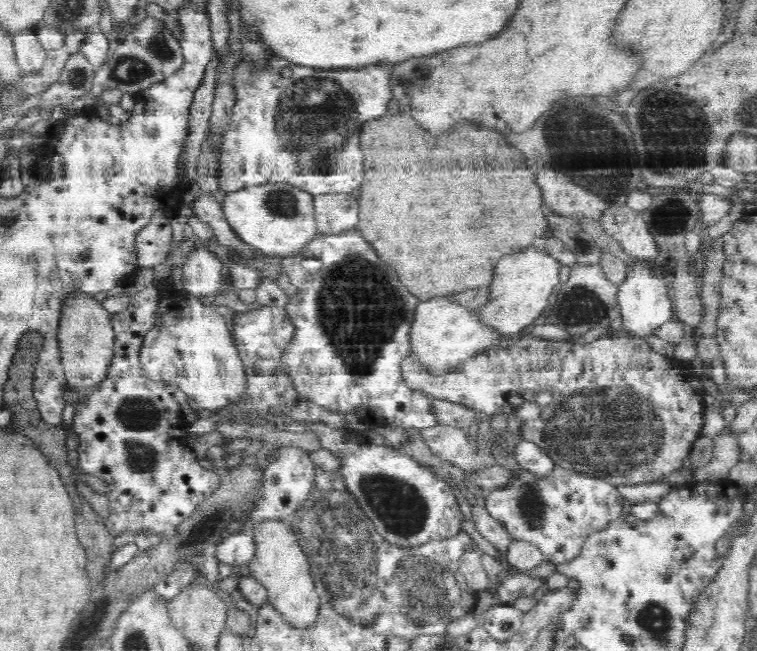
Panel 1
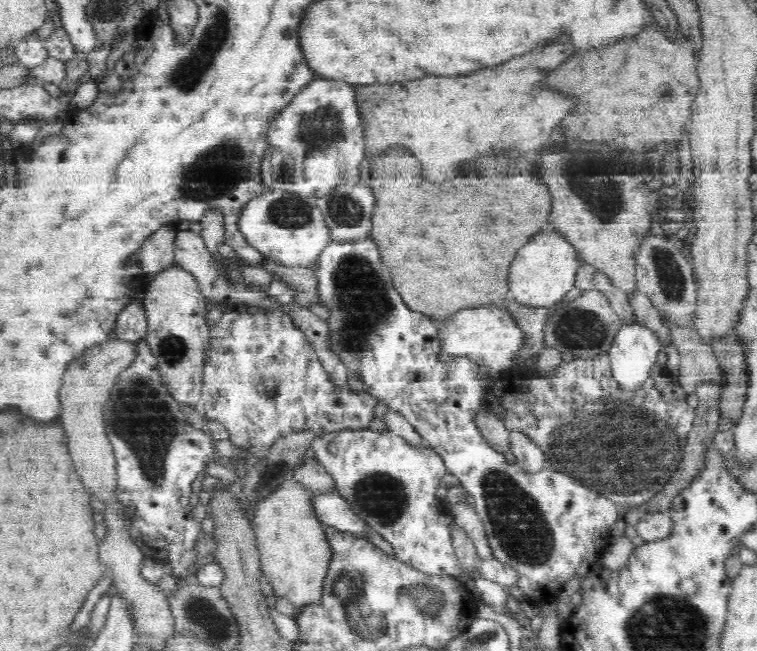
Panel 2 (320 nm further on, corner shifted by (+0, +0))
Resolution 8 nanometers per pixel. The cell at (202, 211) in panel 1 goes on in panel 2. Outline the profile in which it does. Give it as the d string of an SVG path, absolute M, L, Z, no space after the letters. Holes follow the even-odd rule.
M266 257L260 258L254 265L272 272L276 278L295 290L300 292L308 290L316 293L316 277L313 276L312 269L303 266L284 265Z

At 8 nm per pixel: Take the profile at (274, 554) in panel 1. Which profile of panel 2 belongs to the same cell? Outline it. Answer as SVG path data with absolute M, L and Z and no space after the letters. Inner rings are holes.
M290 475L282 479L274 493L256 506L249 518L260 555L261 580L272 585L275 597L284 597L299 608L321 601L329 558L323 524L309 512L308 498L309 490Z

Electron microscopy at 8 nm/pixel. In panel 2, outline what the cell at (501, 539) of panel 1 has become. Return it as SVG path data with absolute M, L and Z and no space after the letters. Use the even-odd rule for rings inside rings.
M466 501L449 504L450 514L460 529L467 532L467 535L475 542L476 548L482 559L493 558L493 550L485 531L485 526L480 520L475 506L467 504Z

